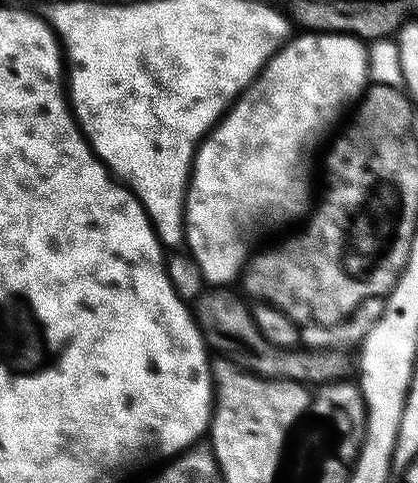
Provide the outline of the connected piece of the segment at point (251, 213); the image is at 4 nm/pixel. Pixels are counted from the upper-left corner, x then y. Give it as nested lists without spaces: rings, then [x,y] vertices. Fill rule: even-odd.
[[[325,33],[299,36],[295,43],[287,42],[281,48],[283,51],[260,71],[253,86],[225,112],[221,122],[203,138],[194,152],[184,212],[186,235],[189,250],[207,284],[233,284],[233,279],[235,282],[243,274],[252,255],[250,242],[261,233],[262,227],[294,223],[311,210],[310,166],[314,163],[314,150],[325,137],[326,130],[341,117],[342,110],[350,102],[361,100],[367,90],[368,47],[363,40],[352,35]]]

